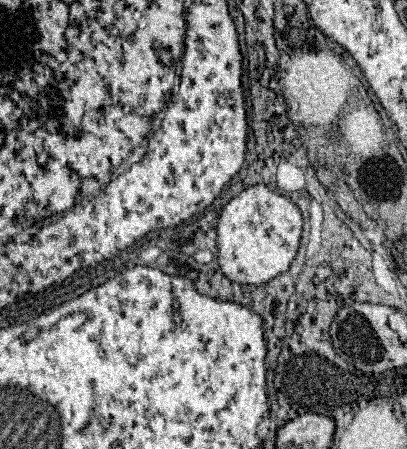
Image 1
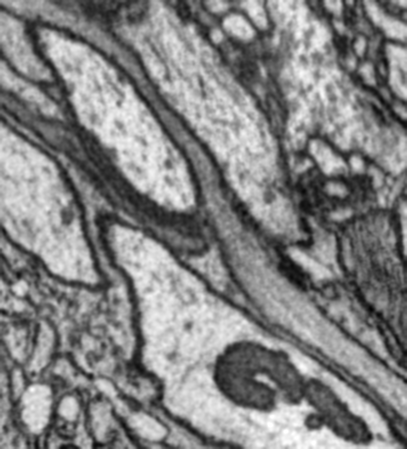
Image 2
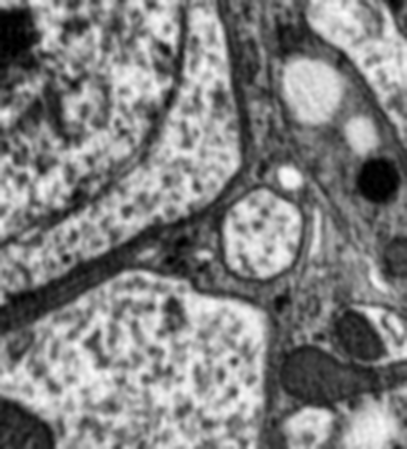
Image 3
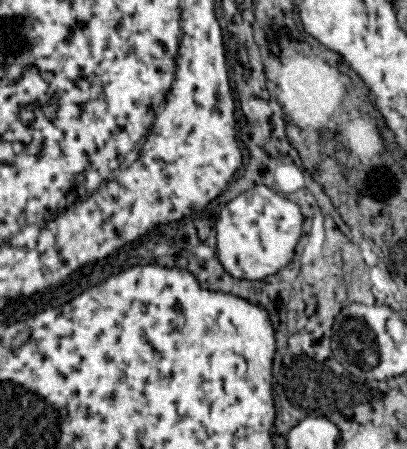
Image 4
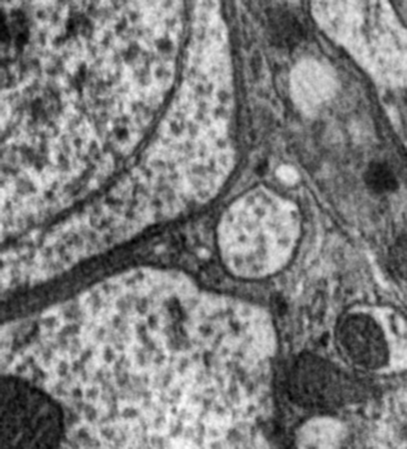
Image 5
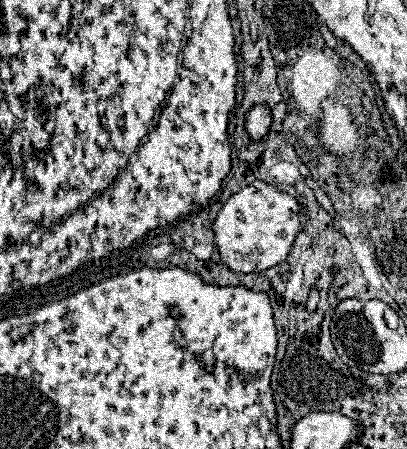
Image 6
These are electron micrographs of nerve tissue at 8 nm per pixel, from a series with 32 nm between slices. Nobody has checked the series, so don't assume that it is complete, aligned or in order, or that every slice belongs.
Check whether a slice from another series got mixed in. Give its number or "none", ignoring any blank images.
2

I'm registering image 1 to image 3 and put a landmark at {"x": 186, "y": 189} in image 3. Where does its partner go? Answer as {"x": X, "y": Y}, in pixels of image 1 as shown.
{"x": 184, "y": 189}

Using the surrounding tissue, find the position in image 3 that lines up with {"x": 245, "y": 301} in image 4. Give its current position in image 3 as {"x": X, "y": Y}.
{"x": 251, "y": 299}

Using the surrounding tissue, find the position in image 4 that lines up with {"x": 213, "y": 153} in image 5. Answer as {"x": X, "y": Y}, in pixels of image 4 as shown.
{"x": 213, "y": 152}

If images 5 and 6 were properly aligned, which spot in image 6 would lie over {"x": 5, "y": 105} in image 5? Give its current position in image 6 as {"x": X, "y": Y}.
{"x": 10, "y": 102}

